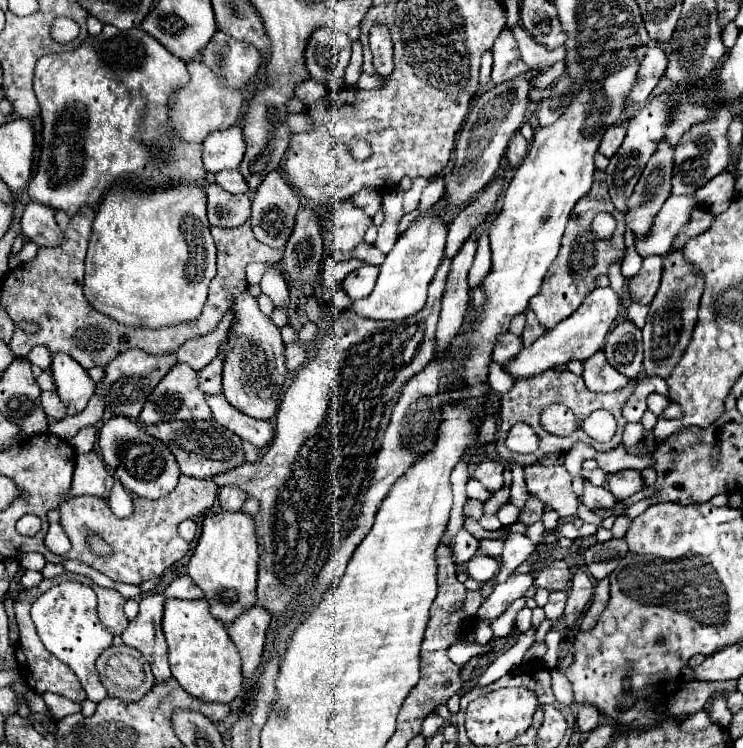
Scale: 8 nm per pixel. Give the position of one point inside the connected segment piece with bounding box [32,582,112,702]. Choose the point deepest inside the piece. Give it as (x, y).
(65, 616)

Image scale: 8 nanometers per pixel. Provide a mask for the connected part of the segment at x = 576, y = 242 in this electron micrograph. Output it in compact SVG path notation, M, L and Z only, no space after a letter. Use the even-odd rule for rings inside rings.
M596 170L592 190L582 200L578 200L578 204L572 210L572 216L568 220L568 226L566 226L566 232L564 232L564 238L562 238L560 254L550 264L548 274L546 274L544 284L542 284L542 290L530 300L530 308L534 310L534 314L544 324L546 330L554 328L560 320L574 314L574 310L578 310L578 306L582 304L586 294L596 288L594 278L600 276L600 274L608 274L610 262L616 260L618 256L622 256L622 252L624 252L624 232L626 232L624 216L612 206L610 196L608 196L606 172ZM598 212L610 212L614 216L614 220L616 220L616 230L606 240L598 238L590 228L592 220L594 220L594 216Z

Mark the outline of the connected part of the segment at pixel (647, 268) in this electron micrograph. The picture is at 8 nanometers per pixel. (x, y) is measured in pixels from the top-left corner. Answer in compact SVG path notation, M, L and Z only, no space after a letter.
M646 256L642 262L640 272L630 280L628 290L634 302L638 304L650 304L656 296L660 276L662 276L662 260L664 256Z

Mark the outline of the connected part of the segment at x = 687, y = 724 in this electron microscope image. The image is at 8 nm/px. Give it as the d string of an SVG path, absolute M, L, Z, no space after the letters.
M698 712L698 714L694 714L694 716L688 716L684 722L682 722L682 730L702 730L702 728L706 728L710 724L710 718L708 718L708 714L706 712Z

